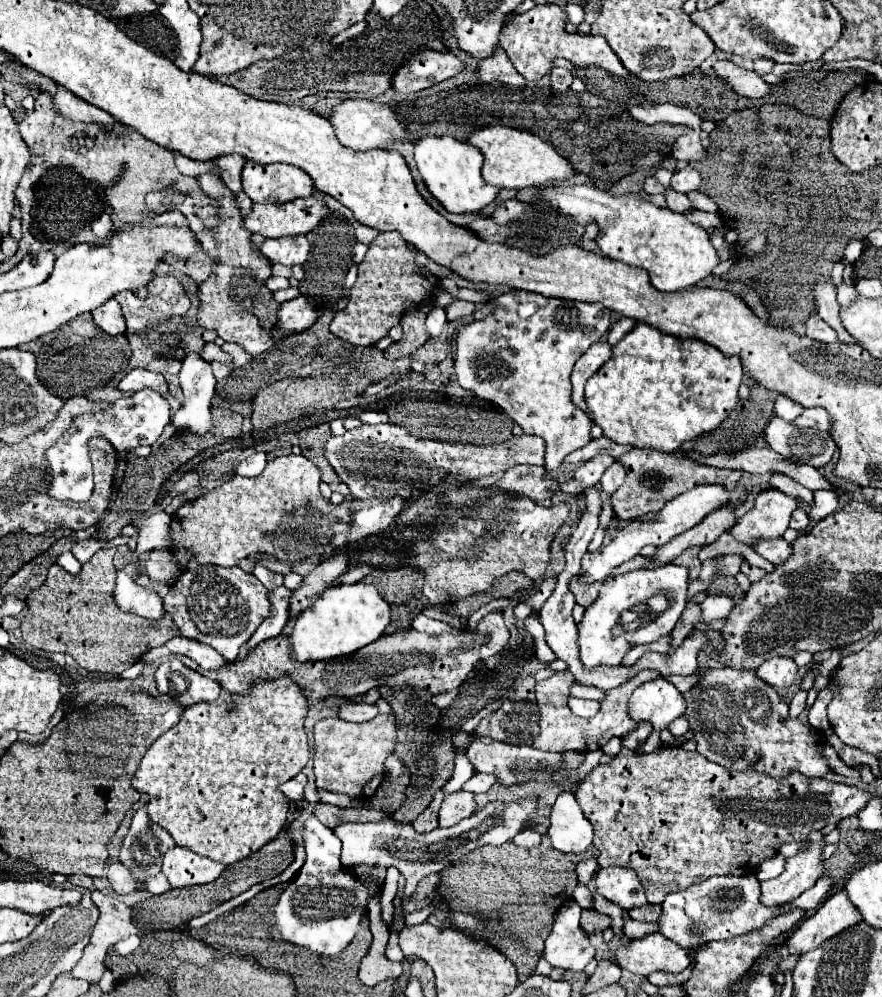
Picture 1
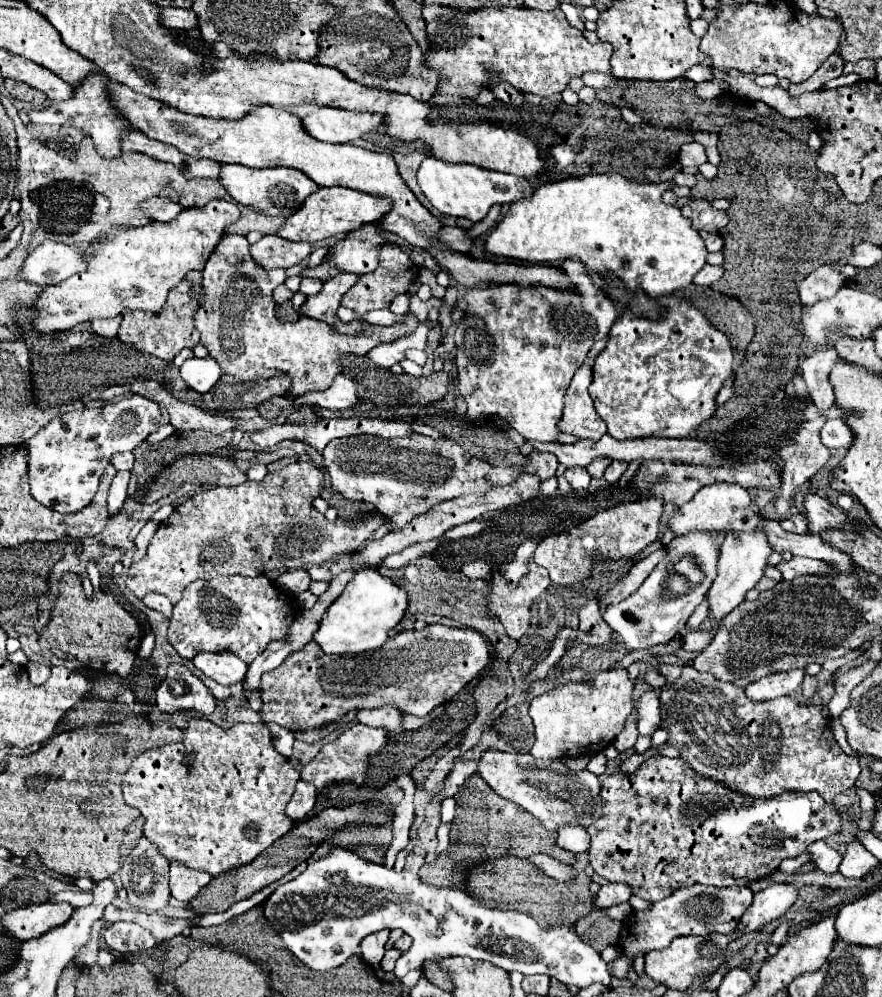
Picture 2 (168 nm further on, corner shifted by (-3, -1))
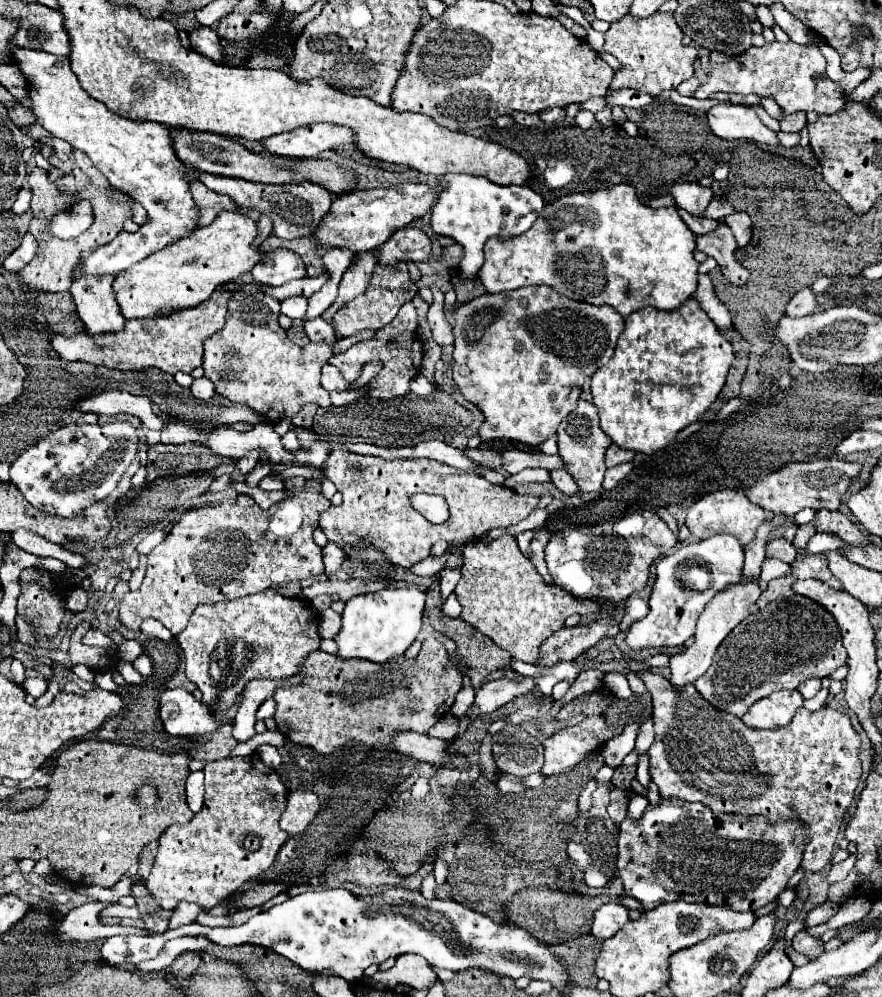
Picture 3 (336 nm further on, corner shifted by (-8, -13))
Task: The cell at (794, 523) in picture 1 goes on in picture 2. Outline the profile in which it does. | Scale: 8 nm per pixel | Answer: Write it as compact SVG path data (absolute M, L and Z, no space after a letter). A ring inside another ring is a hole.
M793 513L791 517L783 519L781 521L781 527L789 533L807 533L807 521L805 521L805 515L801 513Z

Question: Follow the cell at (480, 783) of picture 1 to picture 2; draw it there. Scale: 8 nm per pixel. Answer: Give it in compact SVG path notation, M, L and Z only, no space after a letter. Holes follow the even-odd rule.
M454 797L445 799L441 805L441 821L450 822L454 819L457 809L457 802Z

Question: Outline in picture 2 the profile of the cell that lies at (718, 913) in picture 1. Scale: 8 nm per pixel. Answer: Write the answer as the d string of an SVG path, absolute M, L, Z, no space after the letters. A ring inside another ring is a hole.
M691 885L687 889L679 889L671 893L667 899L659 903L651 903L643 911L633 911L621 927L617 947L621 955L613 961L611 975L617 979L625 979L637 955L647 955L655 949L665 949L675 937L681 935L709 935L709 933L733 933L737 929L739 919L747 911L753 901L753 893L749 887L705 887Z

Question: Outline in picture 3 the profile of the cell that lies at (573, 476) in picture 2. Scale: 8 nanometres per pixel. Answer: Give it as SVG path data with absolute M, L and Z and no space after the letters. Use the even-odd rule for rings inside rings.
M554 469L554 471L552 471L552 483L554 483L560 491L564 491L566 495L570 495L570 497L574 497L574 495L580 493L574 477L572 477L570 473L562 471L562 469Z

